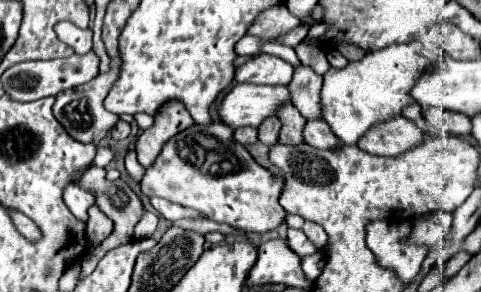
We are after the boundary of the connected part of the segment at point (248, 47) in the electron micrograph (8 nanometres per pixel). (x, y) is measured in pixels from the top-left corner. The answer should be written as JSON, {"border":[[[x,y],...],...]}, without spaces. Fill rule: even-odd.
{"border":[[[245,36],[245,38],[241,38],[237,42],[237,54],[239,56],[255,56],[255,54],[259,54],[261,46],[263,46],[261,38],[257,38],[257,36]]]}

